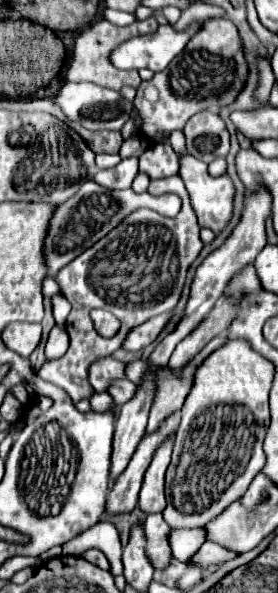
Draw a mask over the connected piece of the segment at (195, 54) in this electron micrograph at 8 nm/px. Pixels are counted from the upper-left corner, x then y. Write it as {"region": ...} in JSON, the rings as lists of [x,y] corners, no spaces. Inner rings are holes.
{"region":[[[210,18],[202,22],[202,30],[190,38],[184,52],[178,54],[166,70],[156,72],[152,80],[140,84],[134,98],[134,108],[142,116],[140,134],[150,142],[160,142],[172,130],[184,128],[188,118],[192,118],[196,112],[234,102],[246,74],[248,66],[236,26],[226,18]]]}

